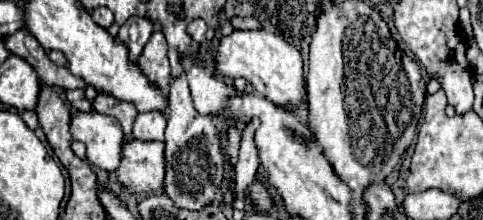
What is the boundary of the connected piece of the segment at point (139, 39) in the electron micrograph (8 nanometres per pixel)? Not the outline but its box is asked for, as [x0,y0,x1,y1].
[119,16,153,60]

